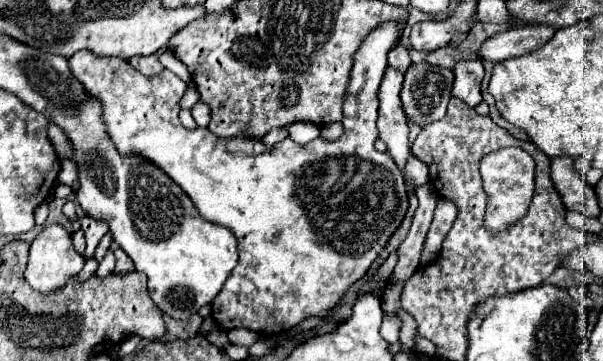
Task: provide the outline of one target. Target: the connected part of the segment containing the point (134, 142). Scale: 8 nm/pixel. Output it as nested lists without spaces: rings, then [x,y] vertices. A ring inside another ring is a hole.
[[[380,23],[380,27],[358,47],[350,71],[348,95],[344,99],[344,133],[334,143],[316,139],[298,145],[288,137],[274,147],[266,147],[260,139],[216,139],[216,135],[202,127],[188,131],[176,115],[176,101],[182,98],[187,84],[172,71],[164,69],[152,79],[144,77],[120,57],[100,57],[92,51],[80,51],[70,57],[74,77],[104,105],[104,121],[116,149],[122,155],[138,153],[150,159],[186,191],[206,221],[224,225],[234,233],[240,259],[222,291],[212,301],[212,317],[222,329],[230,331],[246,327],[262,335],[280,335],[308,317],[326,317],[338,307],[350,285],[368,273],[370,265],[400,227],[408,209],[406,183],[390,155],[374,149],[374,141],[378,139],[376,95],[384,69],[388,67],[386,55],[402,37],[404,27],[406,23]]]

